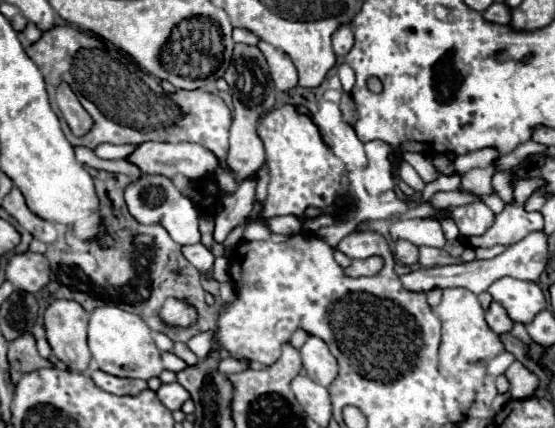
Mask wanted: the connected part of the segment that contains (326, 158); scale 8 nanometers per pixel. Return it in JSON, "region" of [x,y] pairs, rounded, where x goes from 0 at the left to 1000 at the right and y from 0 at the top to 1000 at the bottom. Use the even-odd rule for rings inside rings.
{"region":[[[512,243],[497,257],[486,257],[465,280],[465,318],[479,346],[479,393],[486,407],[483,463],[468,505],[490,509],[490,505],[530,500],[544,519],[548,537],[562,547],[569,547],[580,528],[598,528],[605,519],[605,505],[584,491],[602,481],[605,463],[623,458],[613,425],[616,379],[602,360],[595,360],[562,276],[537,262],[533,248]],[[559,481],[580,495],[566,509],[555,509],[551,491]]]}

